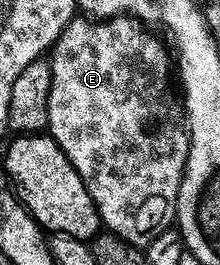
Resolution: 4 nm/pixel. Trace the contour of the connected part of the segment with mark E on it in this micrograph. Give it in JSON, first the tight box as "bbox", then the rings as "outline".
{"bbox":[46,17,190,249],"outline":[[[90,17],[71,19],[67,27],[60,33],[60,37],[48,55],[52,69],[52,89],[48,93],[48,121],[46,122],[50,138],[56,141],[56,145],[60,145],[67,161],[73,165],[74,172],[84,181],[84,185],[98,210],[101,226],[107,232],[118,235],[141,249],[145,248],[156,237],[160,237],[160,233],[171,230],[172,224],[175,222],[178,213],[180,181],[184,177],[188,149],[190,148],[190,133],[184,122],[183,108],[176,95],[176,100],[174,100],[174,95],[170,92],[170,79],[172,83],[171,52],[167,48],[166,52],[152,36],[146,34],[150,34],[147,28],[133,17],[115,17],[101,21],[95,21]]]}

